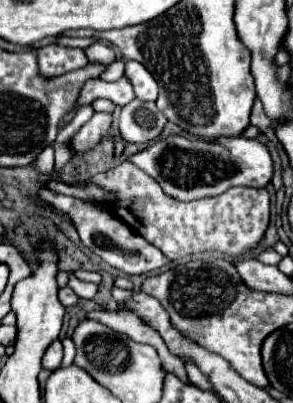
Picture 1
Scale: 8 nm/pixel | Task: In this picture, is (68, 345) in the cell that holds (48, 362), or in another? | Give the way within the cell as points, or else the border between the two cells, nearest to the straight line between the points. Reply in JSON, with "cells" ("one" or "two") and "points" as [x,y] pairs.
{"cells":"two","points":[[60,367],[64,357],[64,351],[61,341]]}

